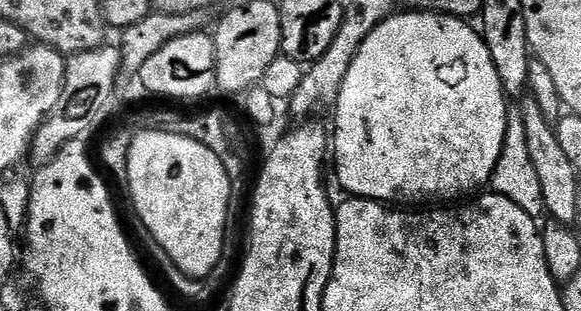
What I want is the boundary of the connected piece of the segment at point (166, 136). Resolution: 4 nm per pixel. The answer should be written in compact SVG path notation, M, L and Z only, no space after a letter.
M142 130L135 135L131 142L131 147L127 149L127 177L125 185L131 189L131 202L135 205L135 210L139 213L139 218L143 221L142 229L153 236L153 240L157 240L160 250L164 250L166 254L173 260L173 264L177 264L177 268L181 268L181 272L185 272L191 278L202 278L204 280L211 277L220 269L219 261L223 258L223 241L227 238L227 209L231 206L231 189L233 183L231 178L225 172L225 164L221 164L221 160L217 156L217 152L213 152L195 139L189 136L177 136L173 132L165 132L164 130Z

